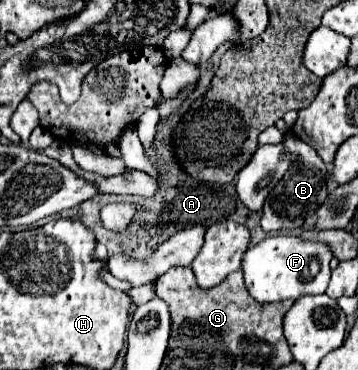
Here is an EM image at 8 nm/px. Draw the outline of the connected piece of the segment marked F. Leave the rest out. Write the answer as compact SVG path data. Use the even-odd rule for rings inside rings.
M273 235L259 245L249 247L243 255L245 285L251 297L261 303L273 303L281 299L299 299L303 295L324 294L331 278L331 249L319 241L307 241L293 235Z

